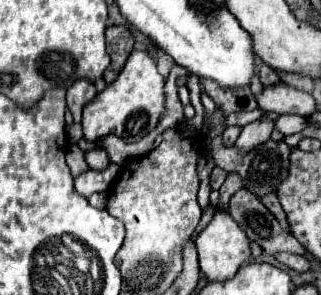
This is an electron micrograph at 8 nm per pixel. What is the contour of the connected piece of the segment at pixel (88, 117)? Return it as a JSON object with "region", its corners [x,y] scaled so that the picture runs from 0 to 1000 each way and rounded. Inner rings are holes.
{"region":[[[411,173],[368,268],[336,288],[299,336],[262,363],[255,437],[268,478],[299,478],[305,464],[361,458],[393,485],[436,478],[498,417],[517,376],[511,322],[511,261],[492,247],[480,200],[455,173]]]}

